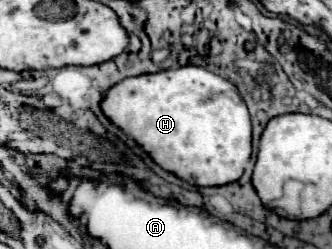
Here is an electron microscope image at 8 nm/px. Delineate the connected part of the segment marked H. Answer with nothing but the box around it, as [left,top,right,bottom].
[104,65,252,187]

